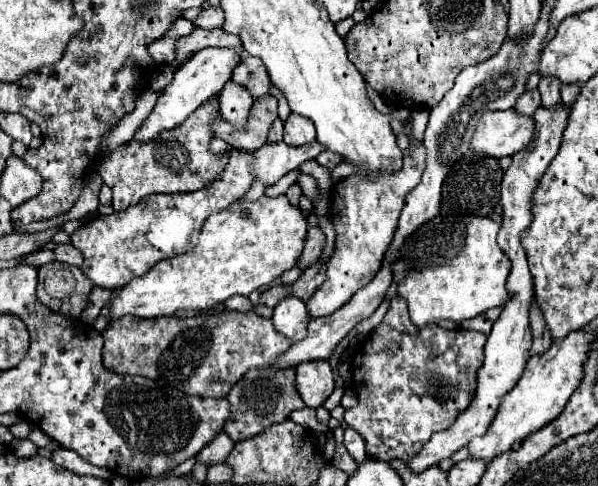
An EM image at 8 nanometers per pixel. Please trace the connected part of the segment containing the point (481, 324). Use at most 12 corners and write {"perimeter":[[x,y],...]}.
{"perimeter":[[485,315],[467,321],[463,327],[491,333],[491,321]]}

